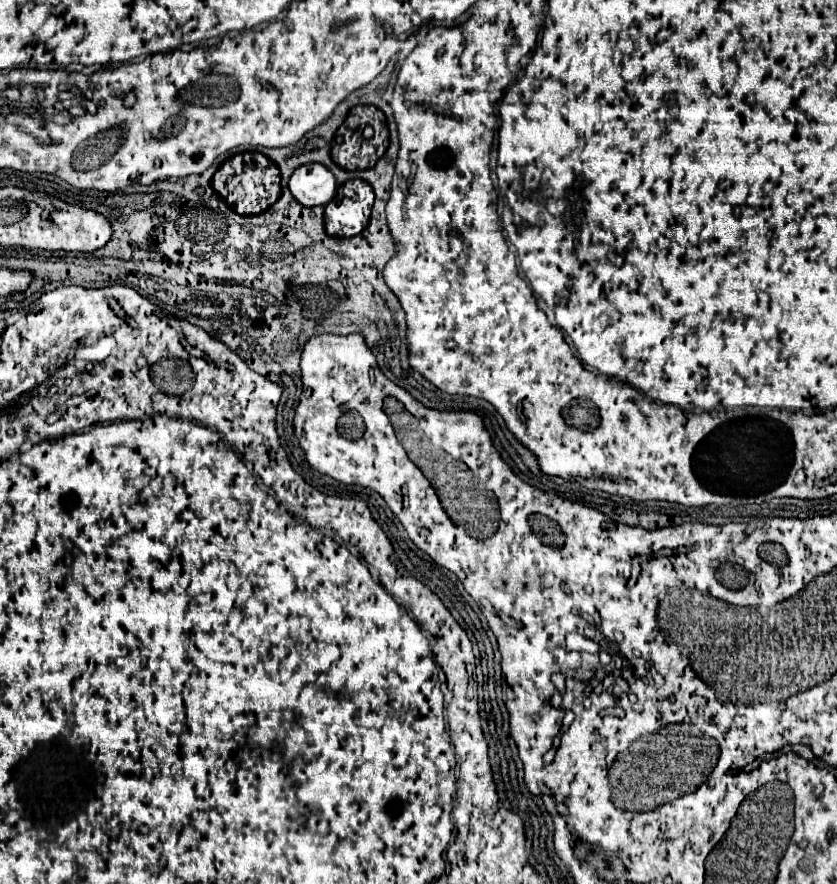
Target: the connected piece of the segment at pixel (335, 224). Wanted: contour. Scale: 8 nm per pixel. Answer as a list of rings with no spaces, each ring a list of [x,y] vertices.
[[[350,180],[342,184],[324,208],[326,234],[334,238],[350,238],[360,234],[370,220],[374,204],[372,188],[364,180]]]

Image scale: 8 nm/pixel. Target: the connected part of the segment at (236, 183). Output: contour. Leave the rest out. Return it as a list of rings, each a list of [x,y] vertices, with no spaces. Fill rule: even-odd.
[[[244,152],[228,158],[214,174],[212,188],[226,200],[226,204],[238,214],[260,214],[268,210],[282,194],[280,170],[260,152]]]

